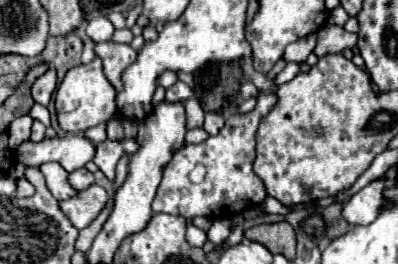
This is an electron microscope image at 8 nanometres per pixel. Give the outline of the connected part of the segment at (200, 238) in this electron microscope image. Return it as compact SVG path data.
M192 223L188 225L188 231L186 231L186 241L192 245L192 247L202 247L208 239L206 239L206 233L198 227L194 227Z

